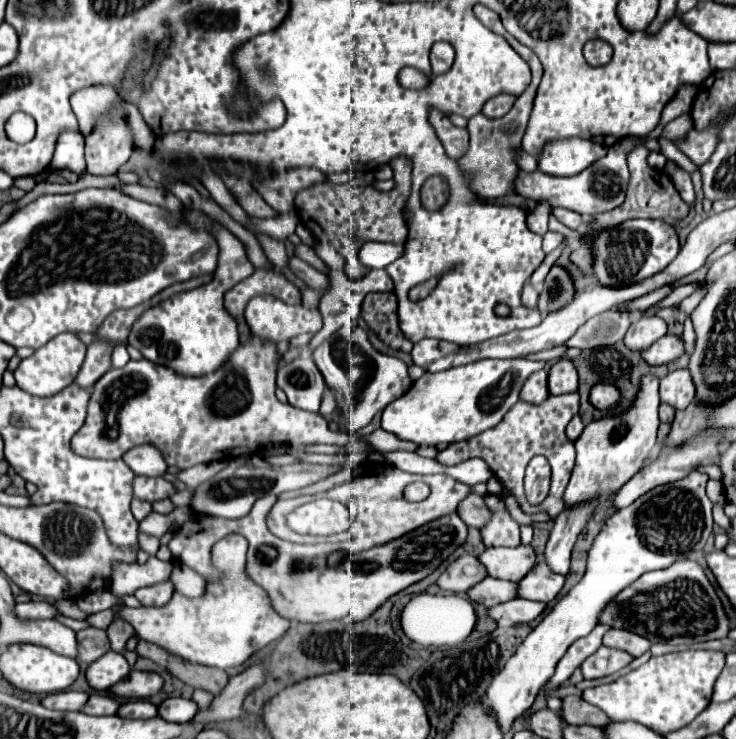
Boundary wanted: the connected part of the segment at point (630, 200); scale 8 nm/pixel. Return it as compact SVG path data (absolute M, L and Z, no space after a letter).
M634 148L628 154L628 168L630 168L630 184L628 184L628 192L626 192L626 200L622 206L618 206L612 212L604 212L598 214L596 218L592 218L592 222L588 224L588 228L598 230L598 228L612 228L628 218L658 218L664 220L672 226L676 226L676 222L680 218L684 218L688 214L688 204L680 198L678 190L674 188L670 176L664 170L656 170L650 168L646 162L648 150L646 148Z

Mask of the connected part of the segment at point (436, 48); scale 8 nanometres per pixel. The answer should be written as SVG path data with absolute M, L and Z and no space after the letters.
M437 42L431 48L432 74L439 75L450 69L455 59L455 51L446 42Z

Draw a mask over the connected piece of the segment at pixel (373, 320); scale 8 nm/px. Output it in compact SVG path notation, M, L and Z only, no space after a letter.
M368 294L362 302L362 318L368 320L370 330L374 330L374 334L388 344L394 350L402 350L402 352L410 352L412 350L412 342L404 338L404 334L398 328L398 302L396 302L396 294L388 294L390 298L384 298L386 294Z

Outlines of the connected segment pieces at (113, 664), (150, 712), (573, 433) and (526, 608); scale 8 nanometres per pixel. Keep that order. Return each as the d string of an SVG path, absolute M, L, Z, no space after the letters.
M110 650L110 652L106 652L106 656L102 656L100 660L90 664L86 678L94 690L110 690L124 676L128 676L130 670L132 668L126 662L126 658L114 650Z
M132 700L132 702L124 702L118 710L118 716L122 718L156 718L158 716L158 708L148 702L148 700Z
M574 416L572 420L570 420L570 424L568 424L568 428L566 428L566 436L574 442L580 434L582 434L582 430L584 430L584 424L582 424L582 420L580 420L580 416Z
M516 598L516 600L508 600L496 608L488 608L488 616L494 620L506 618L506 620L512 620L516 624L524 624L524 622L536 620L544 612L544 608L546 608L544 602Z

